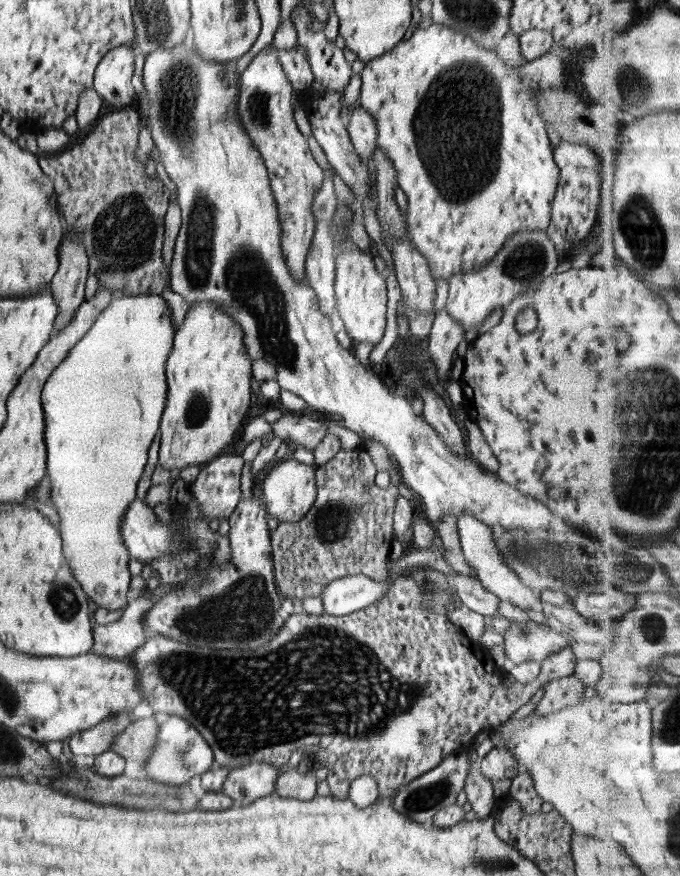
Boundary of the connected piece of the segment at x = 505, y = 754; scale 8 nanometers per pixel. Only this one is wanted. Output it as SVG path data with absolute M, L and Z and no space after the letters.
M494 747L481 761L482 776L486 776L491 783L499 780L514 779L518 774L519 762L513 754L504 748Z

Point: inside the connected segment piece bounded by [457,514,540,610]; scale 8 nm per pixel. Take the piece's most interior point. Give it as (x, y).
(476, 539)

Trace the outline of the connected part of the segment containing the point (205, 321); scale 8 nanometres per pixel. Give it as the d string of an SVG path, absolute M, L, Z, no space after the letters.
M202 301L190 307L177 328L166 361L167 401L160 423L160 467L179 474L188 465L202 465L228 446L250 408L252 361L243 343L242 327L217 304Z

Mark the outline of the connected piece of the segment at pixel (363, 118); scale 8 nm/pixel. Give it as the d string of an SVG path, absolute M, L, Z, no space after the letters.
M362 107L354 108L347 129L360 162L368 163L378 147L378 127L372 114Z

